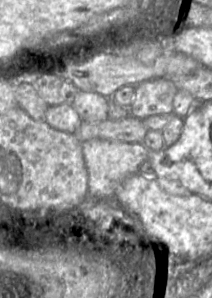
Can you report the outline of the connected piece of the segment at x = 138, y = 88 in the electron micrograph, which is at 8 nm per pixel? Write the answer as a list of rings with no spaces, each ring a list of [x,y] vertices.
[[[154,78],[135,86],[135,95],[129,113],[138,119],[152,115],[173,113],[176,86],[168,79]]]

